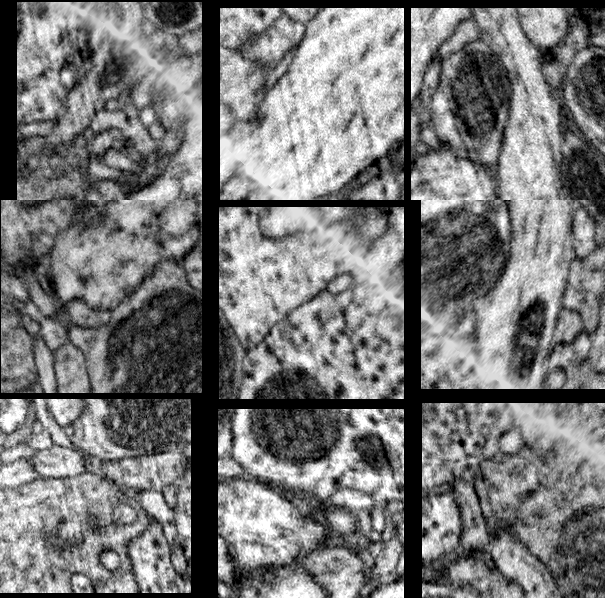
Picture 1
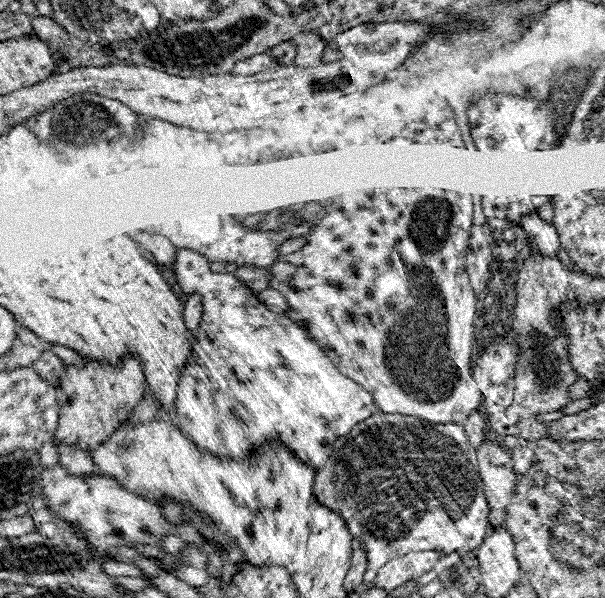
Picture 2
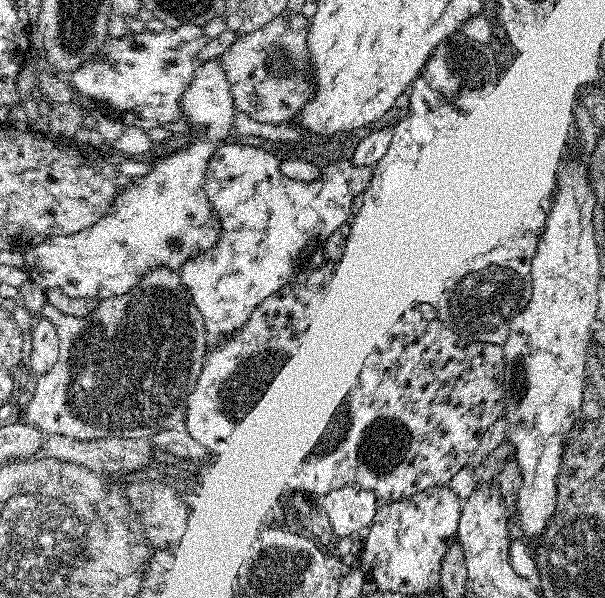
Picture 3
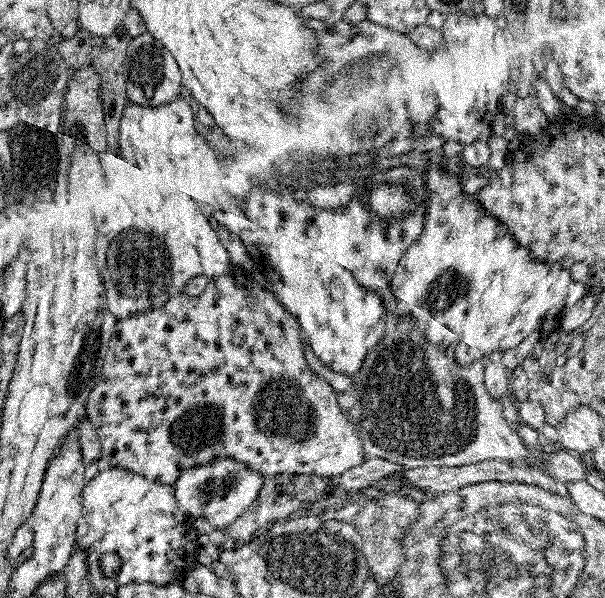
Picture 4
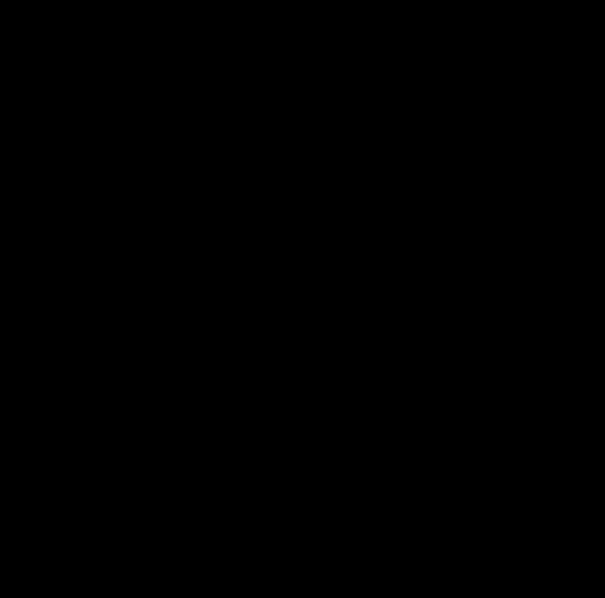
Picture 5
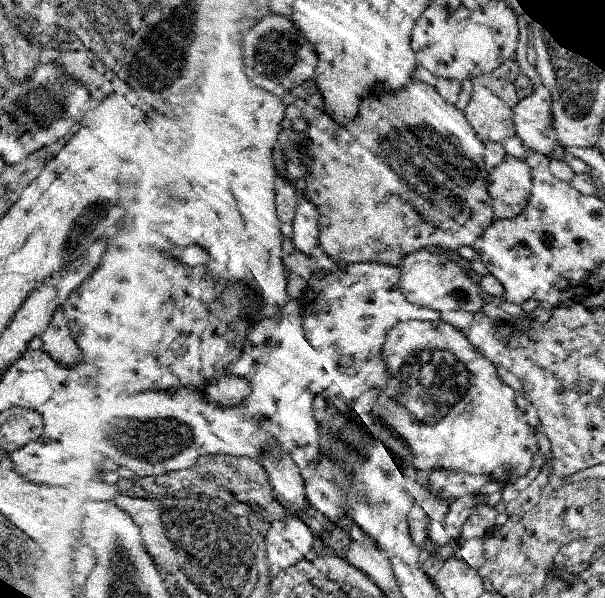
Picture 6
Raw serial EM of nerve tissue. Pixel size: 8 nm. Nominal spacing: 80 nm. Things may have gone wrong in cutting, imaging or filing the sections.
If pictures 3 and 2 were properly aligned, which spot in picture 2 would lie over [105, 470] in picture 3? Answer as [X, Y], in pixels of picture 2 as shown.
[511, 485]

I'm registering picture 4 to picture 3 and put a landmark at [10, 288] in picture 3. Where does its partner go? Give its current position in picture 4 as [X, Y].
[581, 325]

